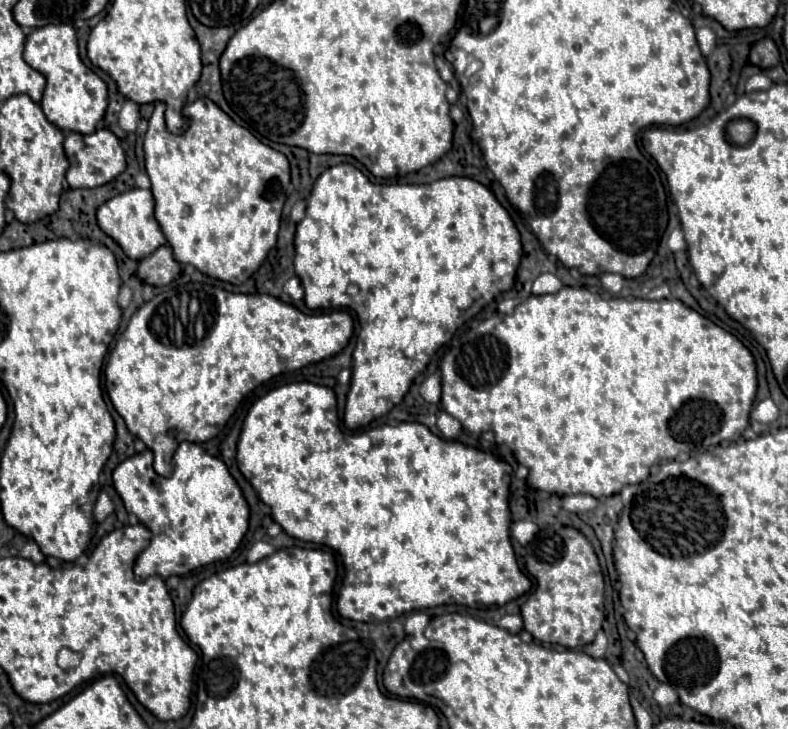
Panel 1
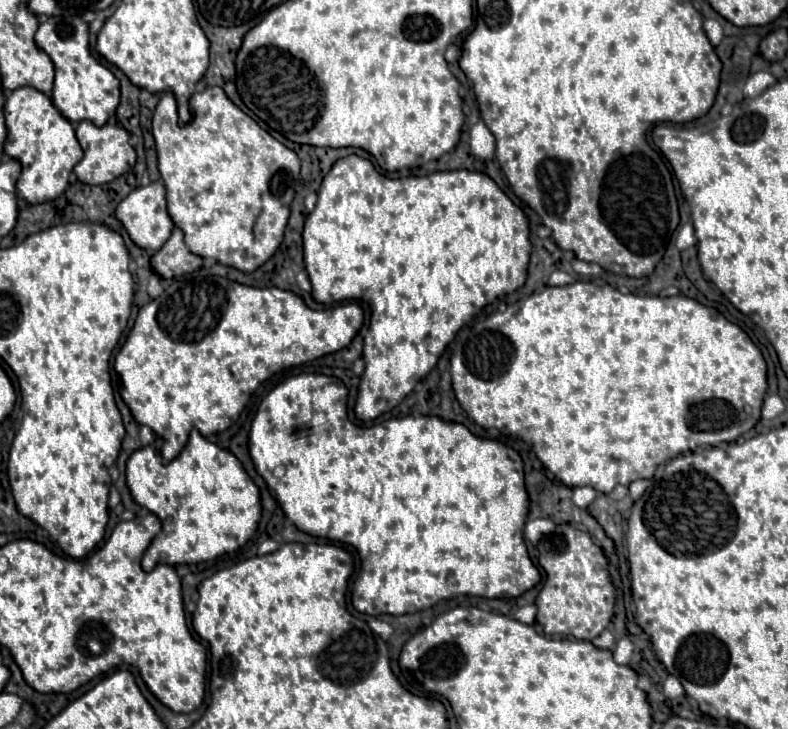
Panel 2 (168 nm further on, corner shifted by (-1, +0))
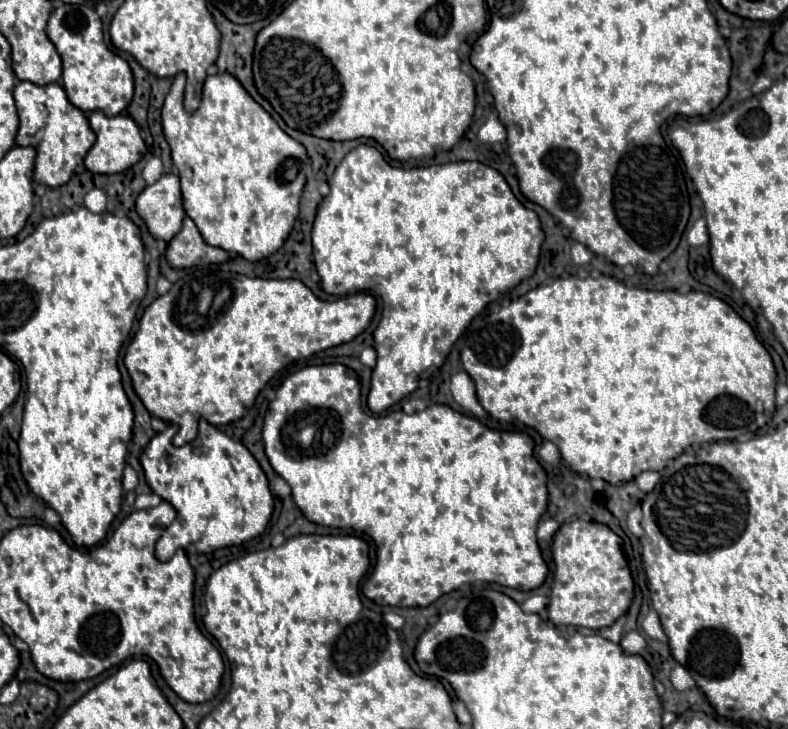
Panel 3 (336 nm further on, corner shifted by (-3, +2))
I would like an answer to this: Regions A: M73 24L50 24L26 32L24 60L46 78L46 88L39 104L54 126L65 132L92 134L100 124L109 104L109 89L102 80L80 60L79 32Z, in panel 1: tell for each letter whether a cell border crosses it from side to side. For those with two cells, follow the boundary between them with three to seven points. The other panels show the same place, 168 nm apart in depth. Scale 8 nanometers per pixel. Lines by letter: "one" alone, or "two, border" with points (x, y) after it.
A: one

